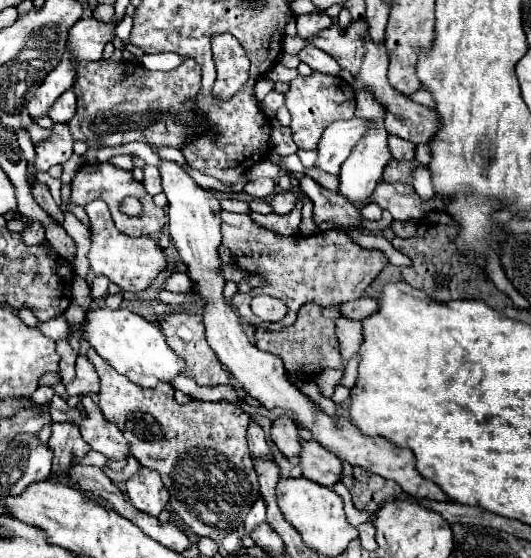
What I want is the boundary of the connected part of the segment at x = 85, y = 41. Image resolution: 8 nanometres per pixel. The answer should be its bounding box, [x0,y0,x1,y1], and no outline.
[66,17,118,63]

